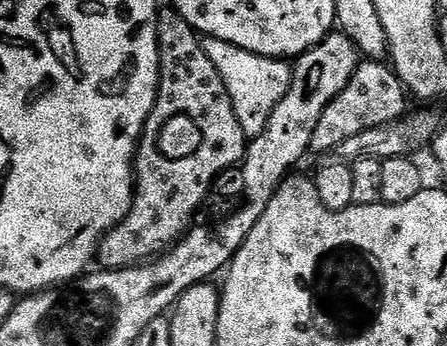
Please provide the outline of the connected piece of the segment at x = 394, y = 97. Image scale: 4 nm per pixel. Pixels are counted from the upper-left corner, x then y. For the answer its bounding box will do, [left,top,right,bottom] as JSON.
[310,61,408,153]

